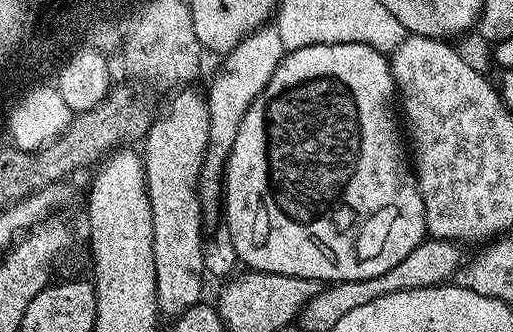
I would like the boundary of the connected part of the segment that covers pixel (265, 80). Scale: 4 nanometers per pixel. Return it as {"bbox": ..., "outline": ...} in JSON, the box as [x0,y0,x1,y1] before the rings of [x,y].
{"bbox":[198,23,284,210],"outline":[[[267,23],[255,33],[249,33],[236,48],[221,58],[222,66],[214,73],[210,81],[210,90],[204,96],[208,107],[208,147],[202,160],[202,174],[198,180],[198,198],[207,210],[219,208],[224,197],[224,177],[226,161],[236,143],[236,131],[248,115],[248,107],[268,87],[276,67],[282,61],[284,50],[280,43],[280,31],[277,24]]]}

